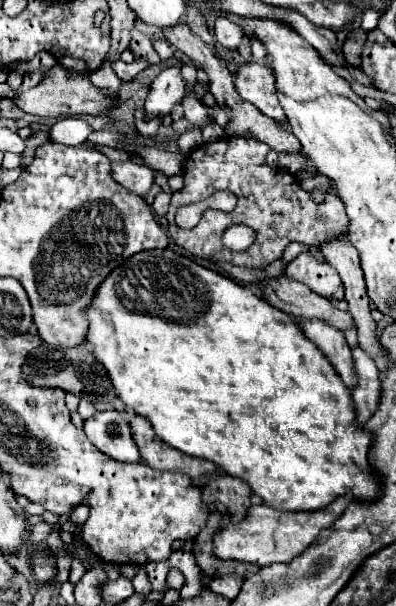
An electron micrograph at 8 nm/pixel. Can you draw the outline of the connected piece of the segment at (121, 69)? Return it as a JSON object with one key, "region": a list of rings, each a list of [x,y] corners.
{"region":[[[116,60],[116,62],[112,62],[112,68],[114,68],[114,72],[116,72],[116,76],[120,78],[120,80],[132,80],[140,70],[144,70],[148,66],[148,62],[144,62],[144,60],[134,60],[132,64],[126,64],[126,62],[122,62],[122,60]]]}

